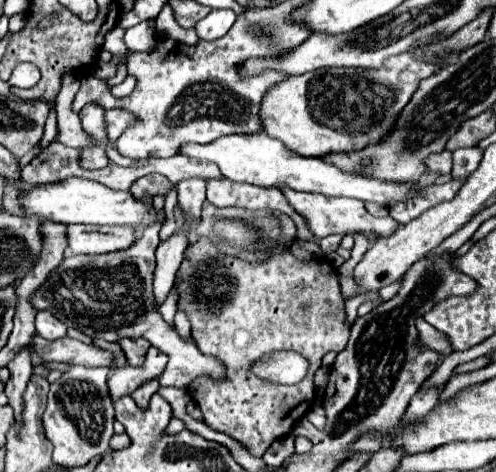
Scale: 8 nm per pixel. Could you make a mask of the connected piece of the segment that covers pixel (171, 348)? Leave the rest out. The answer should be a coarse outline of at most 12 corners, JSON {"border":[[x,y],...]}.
{"border":[[160,228],[126,252],[68,256],[32,294],[90,338],[142,336],[169,357],[160,386],[224,368],[162,320]]}

